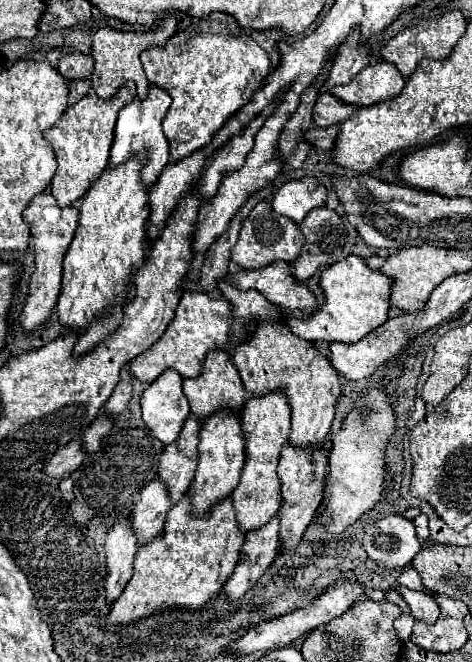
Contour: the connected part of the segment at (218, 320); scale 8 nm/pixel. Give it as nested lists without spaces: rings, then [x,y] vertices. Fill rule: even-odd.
[[[184,290],[180,296],[180,304],[176,308],[176,314],[172,322],[168,324],[166,332],[160,336],[158,342],[154,342],[146,352],[138,354],[128,362],[130,372],[142,380],[142,382],[154,382],[160,372],[166,368],[176,370],[182,378],[194,378],[200,374],[202,360],[210,348],[228,348],[230,346],[230,302],[224,298],[210,298],[204,292],[188,292]]]

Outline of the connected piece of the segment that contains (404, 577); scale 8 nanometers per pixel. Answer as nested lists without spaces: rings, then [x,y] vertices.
[[[408,566],[408,568],[398,576],[398,582],[400,582],[402,586],[412,588],[412,590],[420,590],[420,592],[424,592],[424,590],[426,590],[426,588],[424,588],[424,584],[420,582],[420,574],[418,574],[412,566]]]

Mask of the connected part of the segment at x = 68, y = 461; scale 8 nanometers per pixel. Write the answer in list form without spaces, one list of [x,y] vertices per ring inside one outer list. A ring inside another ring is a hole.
[[[74,440],[68,442],[66,446],[62,446],[62,450],[56,450],[56,454],[50,458],[50,462],[46,464],[44,472],[52,478],[64,478],[68,474],[72,474],[84,460],[84,450],[82,450],[82,442]]]

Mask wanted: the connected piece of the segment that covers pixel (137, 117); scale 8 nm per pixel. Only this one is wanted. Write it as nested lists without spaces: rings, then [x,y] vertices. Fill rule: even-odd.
[[[150,86],[148,90],[148,98],[146,100],[138,100],[134,98],[128,106],[124,106],[118,114],[118,122],[116,122],[116,138],[110,150],[110,160],[108,166],[120,166],[124,164],[128,158],[132,158],[134,154],[142,154],[146,156],[146,162],[140,168],[140,182],[144,188],[150,188],[158,174],[162,172],[162,168],[168,164],[170,156],[168,156],[168,140],[162,134],[162,118],[166,116],[168,108],[172,104],[172,98],[158,86]]]

